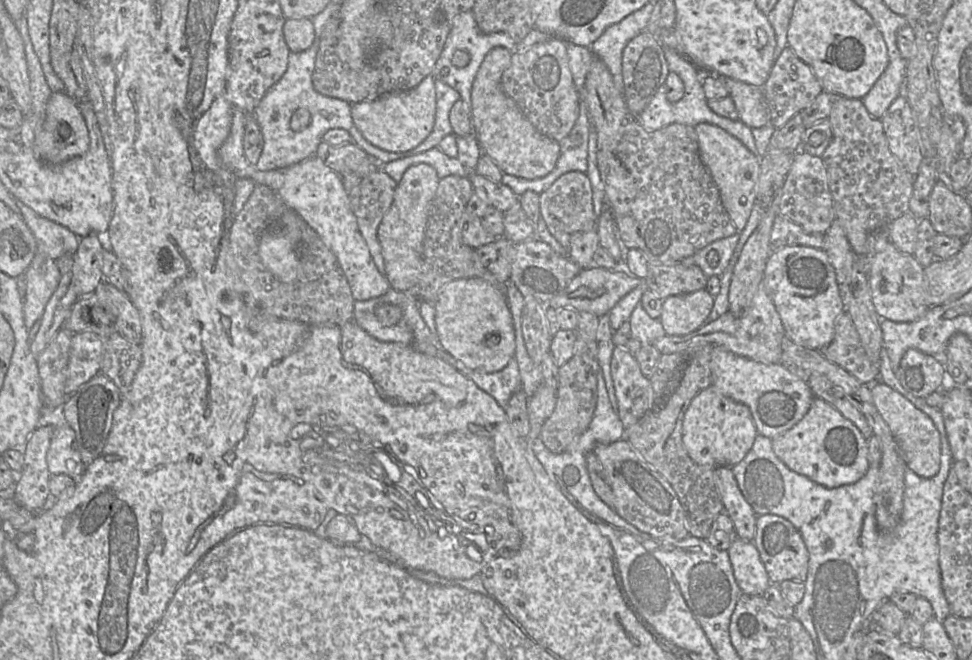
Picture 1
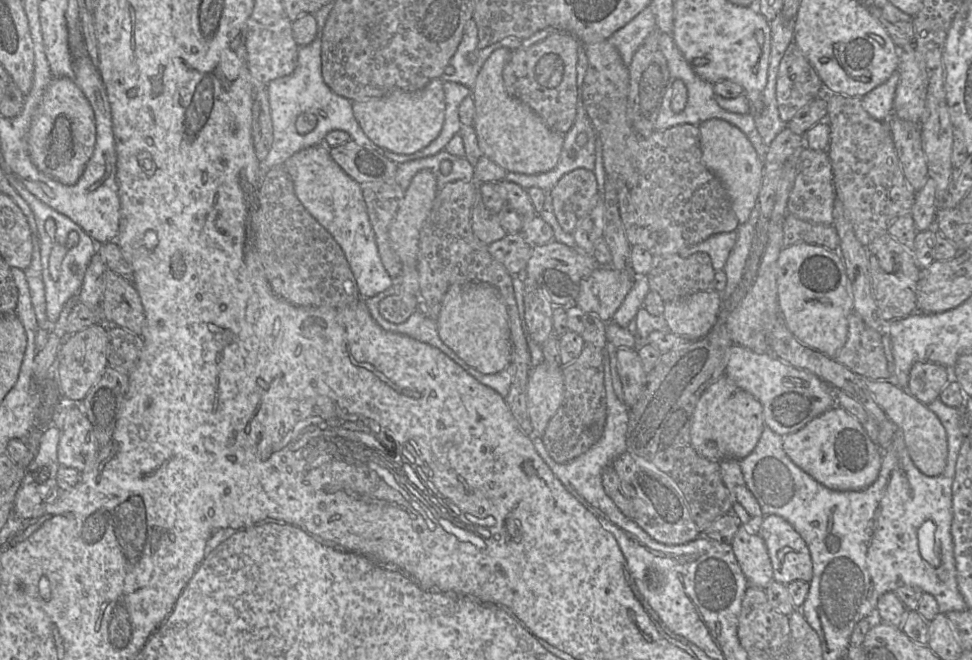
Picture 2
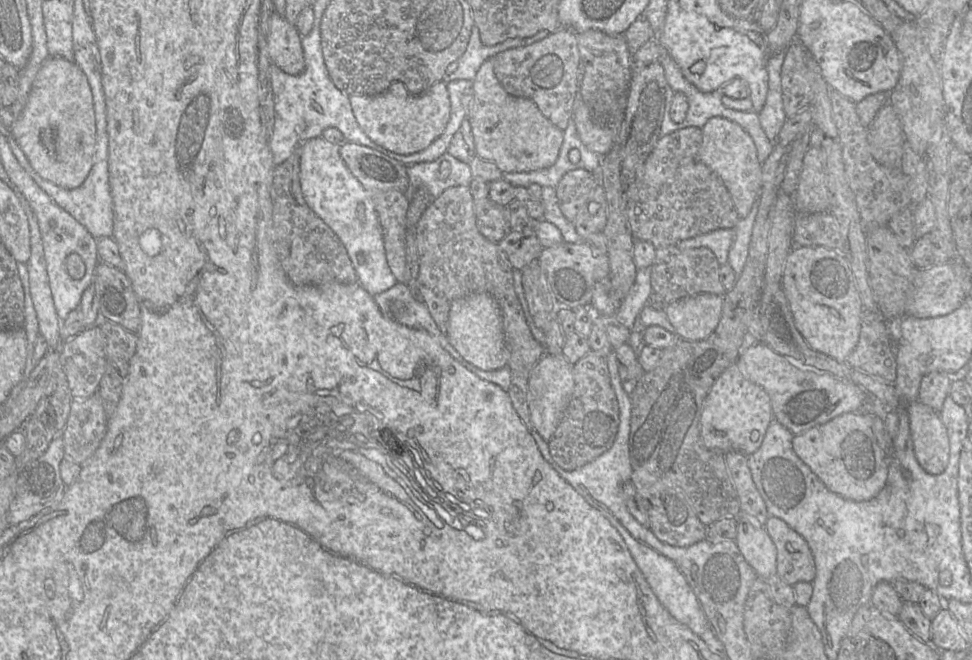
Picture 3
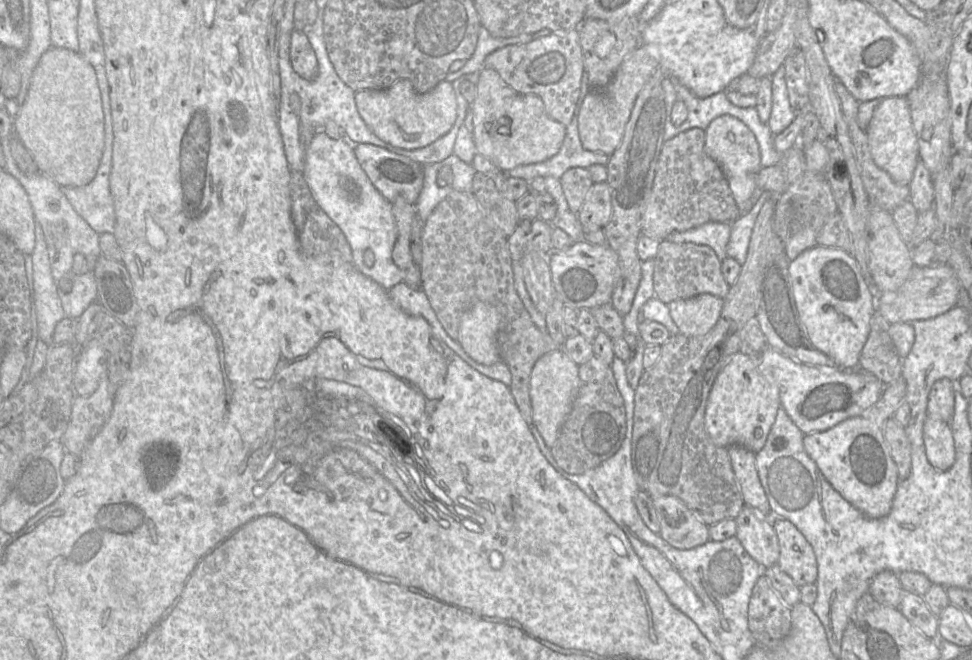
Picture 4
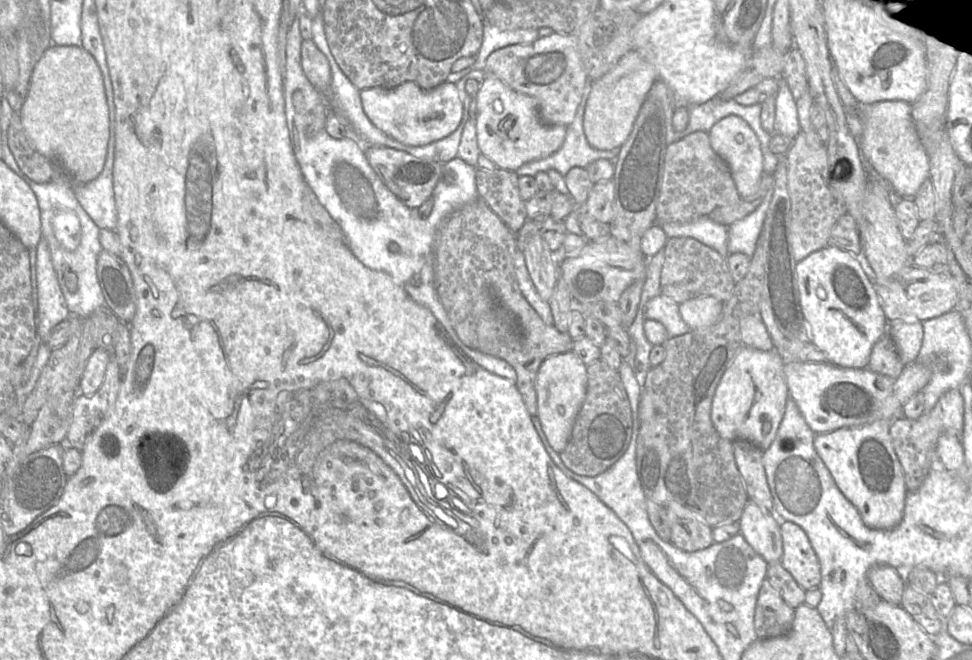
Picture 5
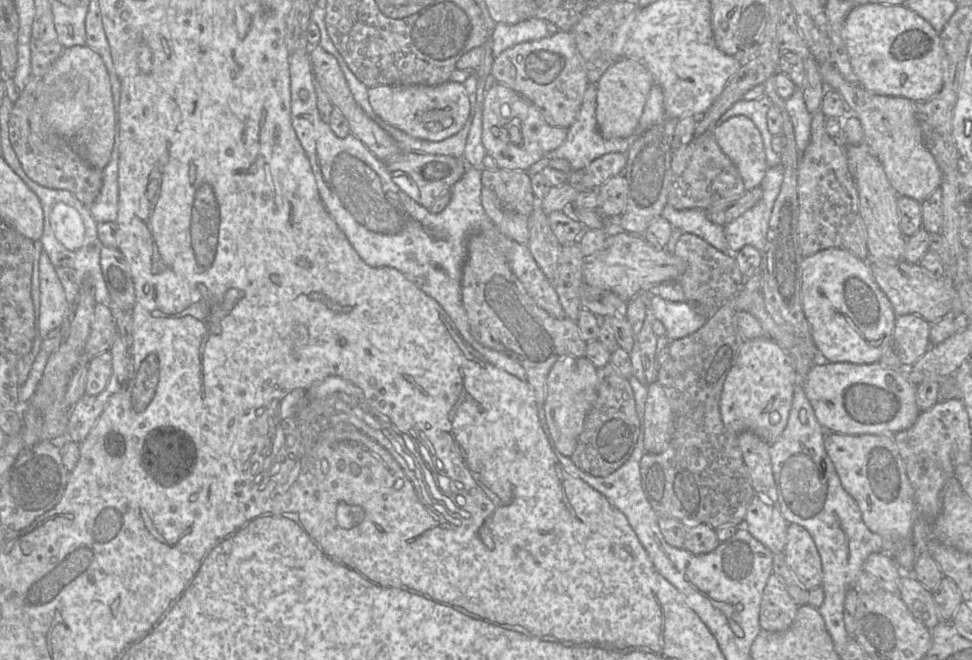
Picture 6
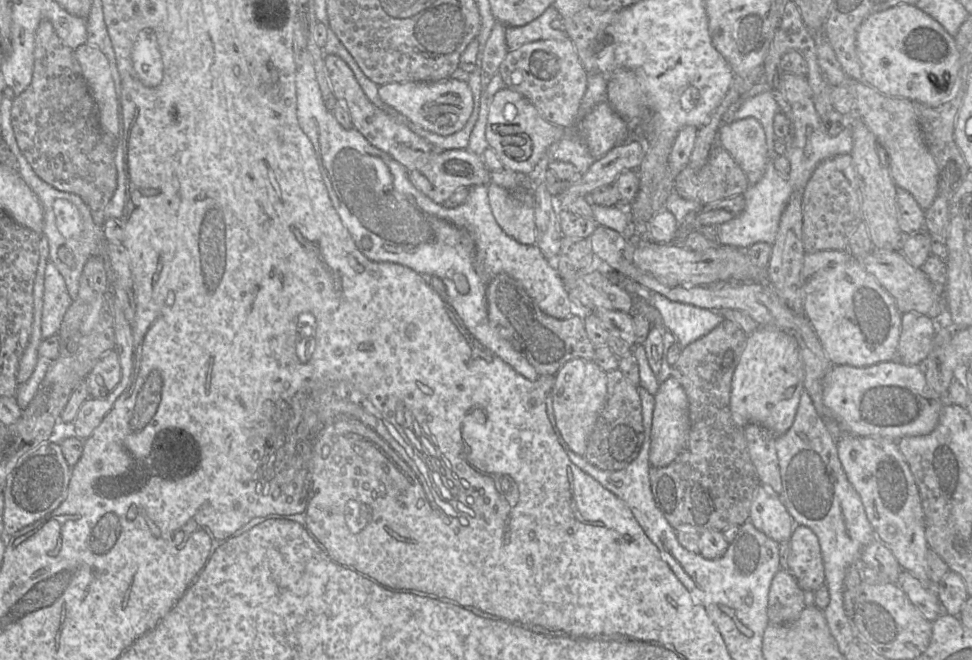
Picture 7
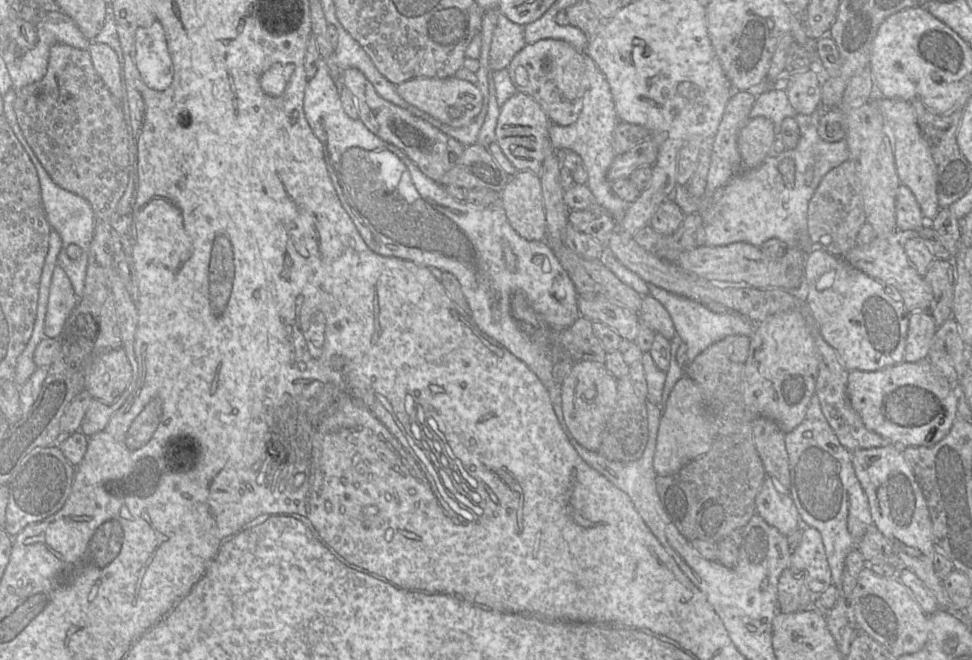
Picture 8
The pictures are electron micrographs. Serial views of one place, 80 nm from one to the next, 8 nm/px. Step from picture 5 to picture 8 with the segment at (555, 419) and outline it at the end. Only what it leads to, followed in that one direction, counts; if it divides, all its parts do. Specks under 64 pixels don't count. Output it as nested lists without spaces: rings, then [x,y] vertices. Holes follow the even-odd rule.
[[[590,361],[575,362],[569,375],[561,383],[561,406],[566,428],[565,433],[570,433],[576,442],[585,449],[597,451],[601,443],[601,435],[615,408],[616,401],[617,379],[608,372],[604,365]]]

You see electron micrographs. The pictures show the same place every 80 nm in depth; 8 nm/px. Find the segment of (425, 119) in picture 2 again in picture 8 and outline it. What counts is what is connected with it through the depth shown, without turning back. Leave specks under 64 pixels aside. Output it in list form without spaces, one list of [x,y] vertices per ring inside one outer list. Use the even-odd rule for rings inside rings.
[[[456,77],[417,78],[396,86],[398,95],[431,118],[450,127],[467,125],[482,109],[483,95],[476,85]]]

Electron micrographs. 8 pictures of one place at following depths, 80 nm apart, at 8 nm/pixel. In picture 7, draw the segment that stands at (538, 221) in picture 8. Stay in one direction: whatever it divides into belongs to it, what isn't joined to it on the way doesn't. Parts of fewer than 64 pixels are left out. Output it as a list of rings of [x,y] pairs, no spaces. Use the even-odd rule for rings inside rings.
[[[493,183],[487,185],[487,191],[492,214],[502,230],[523,245],[534,245],[537,232],[533,192],[511,194]]]

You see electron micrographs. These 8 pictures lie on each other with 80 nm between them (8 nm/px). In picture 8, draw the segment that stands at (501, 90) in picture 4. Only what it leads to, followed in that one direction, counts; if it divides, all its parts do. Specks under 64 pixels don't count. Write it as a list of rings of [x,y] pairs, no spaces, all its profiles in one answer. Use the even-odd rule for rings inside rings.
[[[517,92],[500,107],[496,142],[515,169],[539,174],[549,145],[550,121],[541,106],[529,95]]]

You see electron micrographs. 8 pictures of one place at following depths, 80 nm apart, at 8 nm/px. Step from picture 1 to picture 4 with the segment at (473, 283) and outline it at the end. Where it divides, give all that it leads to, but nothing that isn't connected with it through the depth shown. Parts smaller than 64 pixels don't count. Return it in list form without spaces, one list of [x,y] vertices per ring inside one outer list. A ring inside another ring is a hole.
[[[474,303],[461,317],[457,342],[479,364],[493,365],[501,360],[498,334],[501,316],[493,305]]]

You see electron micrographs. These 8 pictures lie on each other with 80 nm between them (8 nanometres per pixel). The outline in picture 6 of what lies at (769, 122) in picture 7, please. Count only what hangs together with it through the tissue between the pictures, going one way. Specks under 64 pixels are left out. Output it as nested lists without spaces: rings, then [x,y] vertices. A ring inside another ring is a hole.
[[[766,95],[755,100],[740,99],[735,102],[719,120],[720,123],[737,115],[743,115],[750,118],[761,134],[768,167],[774,167],[780,164],[779,155],[777,155],[771,147],[773,135],[769,131],[767,124],[767,112],[772,105],[772,101]]]

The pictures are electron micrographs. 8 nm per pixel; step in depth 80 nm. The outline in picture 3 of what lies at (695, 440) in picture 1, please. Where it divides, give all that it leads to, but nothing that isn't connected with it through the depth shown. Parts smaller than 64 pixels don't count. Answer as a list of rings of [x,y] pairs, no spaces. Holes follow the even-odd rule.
[[[735,362],[715,381],[703,403],[700,434],[704,445],[710,450],[724,454],[737,451],[750,456],[761,446],[773,419],[768,394],[762,387],[746,379]],[[753,431],[760,433],[755,442],[751,439]]]

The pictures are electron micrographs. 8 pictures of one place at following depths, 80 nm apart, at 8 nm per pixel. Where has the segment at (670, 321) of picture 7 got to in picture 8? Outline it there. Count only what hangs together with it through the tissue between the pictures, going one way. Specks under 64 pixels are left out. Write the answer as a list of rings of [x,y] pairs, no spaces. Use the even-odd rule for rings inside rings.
[[[648,284],[649,295],[658,300],[668,311],[673,321],[676,335],[687,345],[686,364],[692,362],[697,355],[713,343],[731,335],[753,335],[757,325],[739,313],[717,314],[707,309],[702,303],[690,298],[668,292],[653,284]]]

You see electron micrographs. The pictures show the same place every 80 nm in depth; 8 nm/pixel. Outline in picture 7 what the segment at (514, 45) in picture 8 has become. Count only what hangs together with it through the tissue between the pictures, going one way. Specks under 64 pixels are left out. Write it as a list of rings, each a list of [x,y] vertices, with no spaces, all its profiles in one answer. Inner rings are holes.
[[[496,21],[485,44],[479,61],[481,86],[486,91],[491,79],[498,73],[499,67],[510,51],[505,38],[506,26]]]

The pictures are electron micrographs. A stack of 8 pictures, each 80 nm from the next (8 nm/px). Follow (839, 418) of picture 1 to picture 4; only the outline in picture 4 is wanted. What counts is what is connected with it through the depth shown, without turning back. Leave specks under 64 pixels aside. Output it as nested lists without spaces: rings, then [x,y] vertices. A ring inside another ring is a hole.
[[[902,377],[884,387],[879,400],[862,414],[848,418],[832,428],[813,432],[803,438],[803,447],[831,486],[855,508],[871,519],[889,514],[899,483],[897,467],[891,458],[883,436],[884,423],[893,418],[897,407],[904,402],[906,383]]]

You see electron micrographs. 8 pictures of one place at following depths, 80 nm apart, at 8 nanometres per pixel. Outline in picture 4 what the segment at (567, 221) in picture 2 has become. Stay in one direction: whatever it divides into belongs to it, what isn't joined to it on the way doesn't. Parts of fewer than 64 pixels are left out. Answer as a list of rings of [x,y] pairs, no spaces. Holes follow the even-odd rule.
[[[588,168],[568,169],[560,178],[560,183],[569,209],[578,214],[594,184]]]

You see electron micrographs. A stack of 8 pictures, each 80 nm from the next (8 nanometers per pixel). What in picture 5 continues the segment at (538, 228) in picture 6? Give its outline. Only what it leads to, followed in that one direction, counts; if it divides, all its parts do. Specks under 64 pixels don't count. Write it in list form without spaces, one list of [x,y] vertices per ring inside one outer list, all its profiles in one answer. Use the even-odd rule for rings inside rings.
[[[535,235],[523,252],[527,270],[538,294],[544,301],[549,301],[559,278],[552,251],[541,236]]]

